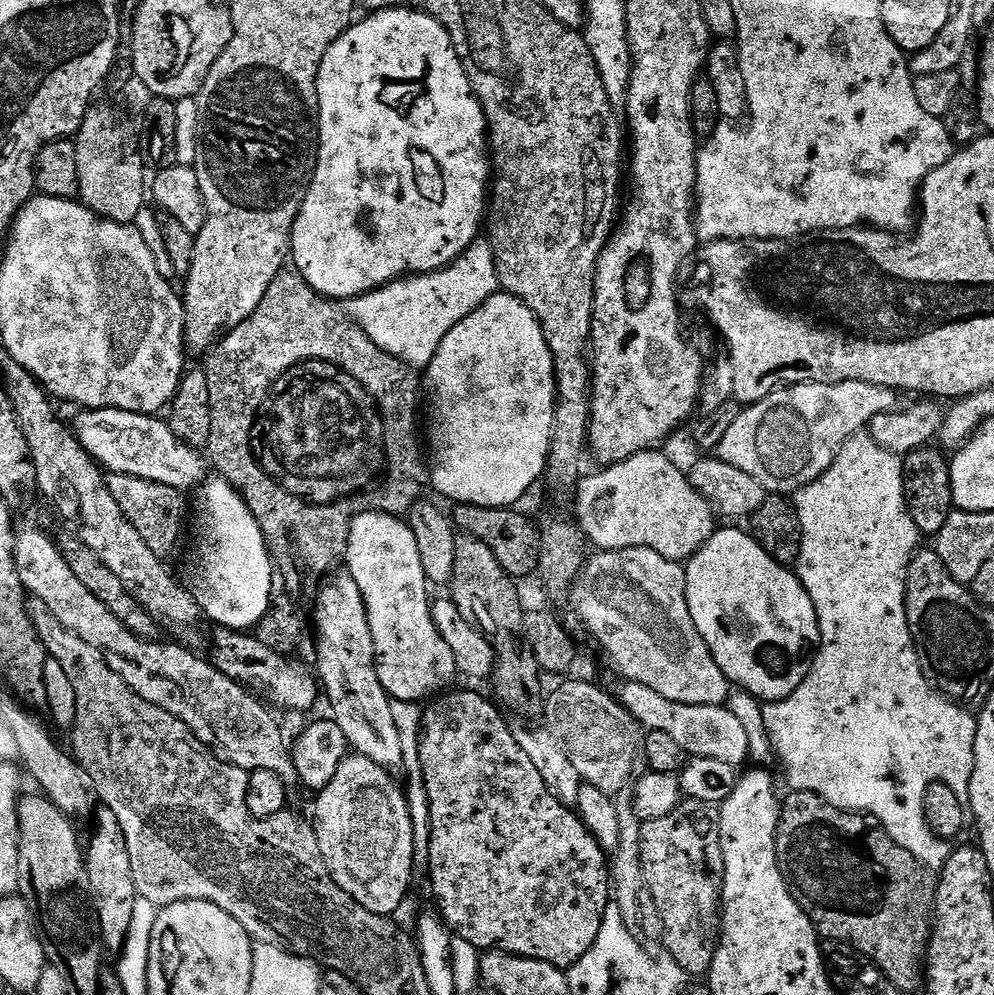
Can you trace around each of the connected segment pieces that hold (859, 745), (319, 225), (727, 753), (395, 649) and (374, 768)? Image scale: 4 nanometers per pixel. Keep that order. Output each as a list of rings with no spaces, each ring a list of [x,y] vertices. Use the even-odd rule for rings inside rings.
[[[853,438],[846,445],[846,453],[837,455],[836,461],[828,467],[828,471],[822,473],[819,478],[805,488],[801,488],[794,496],[794,507],[800,519],[800,559],[798,561],[798,575],[800,583],[808,591],[812,605],[816,608],[816,617],[820,623],[820,634],[823,640],[814,659],[811,668],[808,669],[808,677],[803,680],[785,700],[774,700],[763,705],[763,712],[770,742],[772,743],[779,767],[784,767],[784,776],[788,779],[788,788],[793,792],[813,792],[815,796],[821,796],[826,802],[830,802],[835,808],[844,812],[863,814],[871,818],[884,833],[902,850],[910,850],[918,862],[922,862],[925,870],[936,874],[946,866],[947,859],[953,854],[954,848],[949,841],[936,836],[934,830],[924,817],[924,795],[931,784],[941,783],[950,786],[954,794],[964,798],[968,795],[970,778],[974,770],[974,742],[976,741],[977,717],[969,709],[953,702],[947,696],[936,691],[924,677],[924,671],[920,669],[921,653],[916,653],[916,644],[912,641],[912,632],[908,629],[910,611],[906,603],[906,573],[912,557],[917,555],[922,535],[916,528],[911,514],[908,513],[908,500],[904,495],[904,483],[906,479],[905,469],[901,461],[895,455],[884,448],[880,448],[872,439]]]
[[[412,6],[384,8],[365,20],[359,20],[357,19],[332,43],[320,63],[316,79],[316,166],[312,170],[308,193],[304,195],[300,213],[296,215],[292,227],[290,249],[291,263],[296,263],[293,264],[295,271],[299,272],[304,281],[321,296],[336,302],[347,302],[409,274],[437,272],[439,268],[447,268],[453,264],[481,235],[482,225],[486,220],[486,201],[490,196],[488,121],[484,119],[484,107],[480,105],[480,99],[472,90],[472,84],[468,81],[468,75],[448,31],[434,17],[427,16]]]
[[[628,682],[625,685],[625,688],[618,692],[618,699],[635,718],[636,723],[648,732],[670,734],[670,738],[674,738],[674,742],[678,742],[678,746],[682,746],[682,750],[689,757],[714,758],[718,762],[733,766],[749,763],[750,743],[746,729],[727,706],[683,704],[670,698],[662,698],[662,694],[645,684]]]
[[[361,511],[357,515],[351,517],[346,572],[354,578],[354,582],[358,582],[358,590],[364,595],[364,609],[368,611],[370,634],[376,651],[378,678],[393,701],[424,700],[432,695],[435,697],[439,688],[446,687],[452,679],[457,678],[458,671],[450,646],[446,644],[432,620],[426,566],[420,557],[412,525],[390,513]]]
[[[359,754],[345,755],[334,778],[325,788],[319,789],[316,800],[314,827],[322,858],[338,886],[346,890],[366,910],[379,916],[391,917],[399,913],[409,899],[408,887],[412,884],[412,867],[416,864],[416,828],[412,825],[412,808],[389,769],[370,762]]]

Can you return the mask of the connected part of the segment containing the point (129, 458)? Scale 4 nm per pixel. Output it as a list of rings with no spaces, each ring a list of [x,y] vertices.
[[[94,408],[79,414],[74,425],[77,441],[101,469],[181,490],[195,489],[205,479],[201,453],[182,443],[171,427],[155,415],[117,408]]]

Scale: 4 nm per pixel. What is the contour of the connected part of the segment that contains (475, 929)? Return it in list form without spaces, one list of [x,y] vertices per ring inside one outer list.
[[[456,692],[445,700],[439,700],[424,716],[424,737],[420,740],[420,768],[424,771],[424,792],[428,795],[428,816],[432,819],[432,833],[428,836],[428,876],[432,879],[432,892],[436,895],[435,907],[449,929],[477,950],[509,952],[567,970],[584,957],[590,946],[594,946],[598,930],[602,930],[610,903],[609,857],[577,813],[548,788],[527,757],[521,741],[512,737],[507,722],[500,717],[501,709],[495,703],[492,705],[486,697],[476,692]]]

